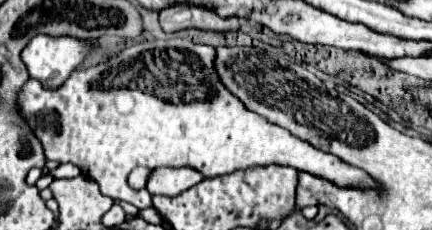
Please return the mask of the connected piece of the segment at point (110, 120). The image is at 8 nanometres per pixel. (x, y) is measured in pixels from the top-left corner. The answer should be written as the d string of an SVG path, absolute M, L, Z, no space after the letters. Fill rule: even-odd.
M158 39L140 41L148 45L130 47L130 61L140 63L128 71L128 75L136 75L128 79L128 85L134 87L126 87L126 57L120 55L90 69L76 69L56 91L44 89L36 79L30 79L22 87L20 109L44 145L46 159L74 163L80 167L82 175L92 177L100 185L102 195L128 201L138 209L152 206L152 197L146 188L134 190L126 181L128 173L140 165L194 167L204 177L228 175L250 167L286 165L324 177L326 181L346 189L378 187L378 183L362 169L344 163L332 153L312 147L310 143L294 137L288 129L248 111L244 103L220 81L214 67L214 47L176 39L176 49L156 49L152 41ZM198 87L208 89L206 99L184 101L184 97L194 93Z

